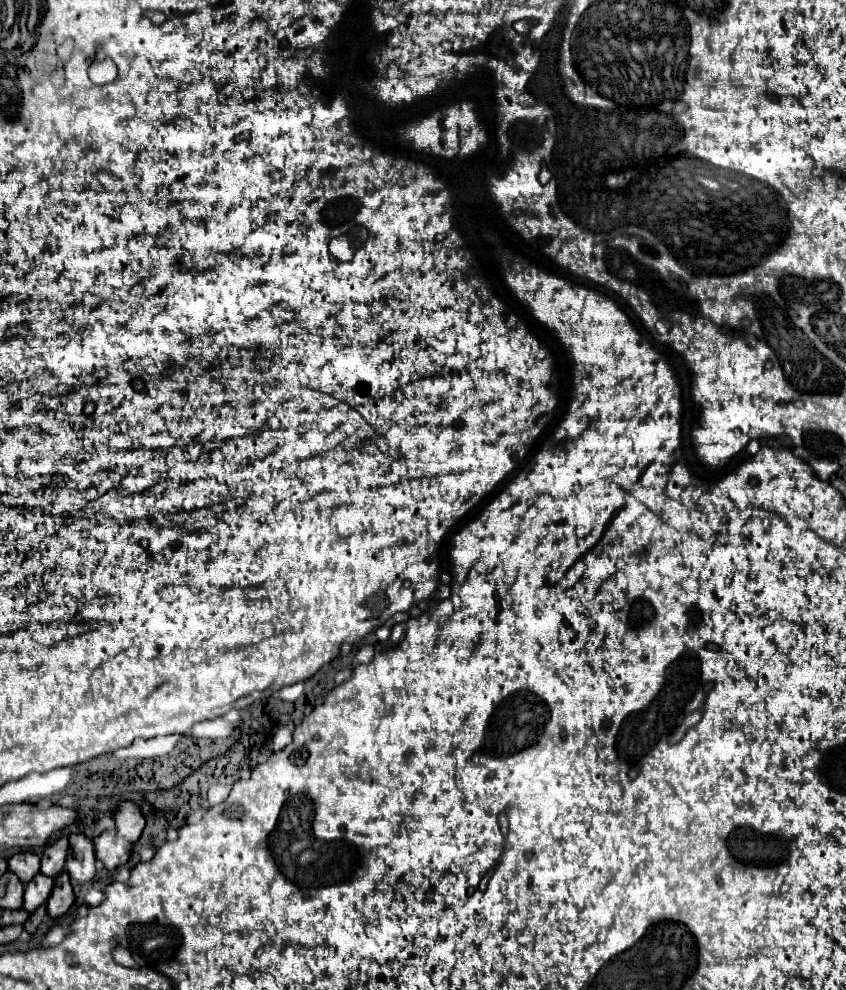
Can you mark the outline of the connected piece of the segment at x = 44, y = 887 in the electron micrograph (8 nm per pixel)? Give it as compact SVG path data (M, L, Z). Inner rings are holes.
M36 874L24 888L24 910L28 914L32 914L32 910L36 910L36 906L42 906L46 904L50 892L52 892L52 886L54 886L54 880L52 878L46 878L42 874Z

